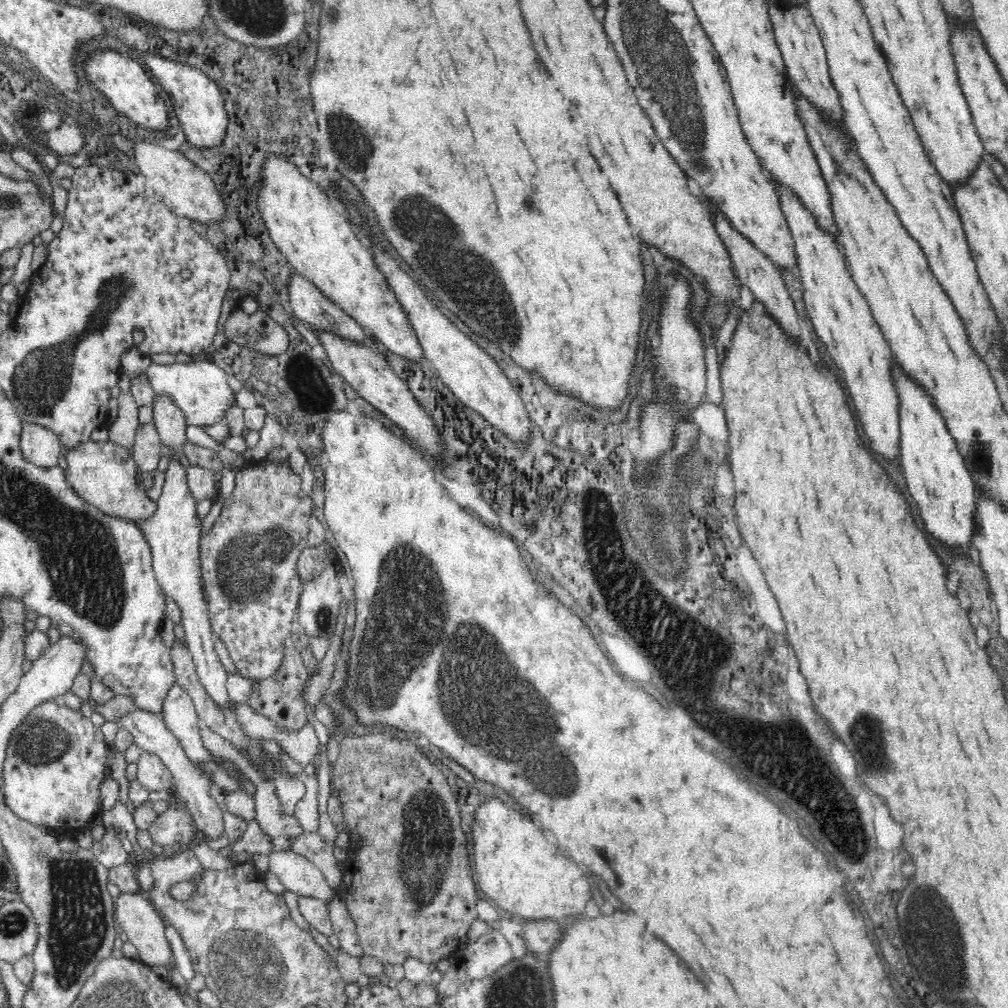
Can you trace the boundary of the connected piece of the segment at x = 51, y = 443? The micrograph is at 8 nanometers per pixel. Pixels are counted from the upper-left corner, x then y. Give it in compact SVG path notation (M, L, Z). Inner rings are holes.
M22 422L20 437L26 461L39 467L57 468L62 446L54 432L39 424Z

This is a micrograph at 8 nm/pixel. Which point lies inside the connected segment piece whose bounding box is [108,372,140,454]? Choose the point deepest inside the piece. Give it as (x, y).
(122, 432)

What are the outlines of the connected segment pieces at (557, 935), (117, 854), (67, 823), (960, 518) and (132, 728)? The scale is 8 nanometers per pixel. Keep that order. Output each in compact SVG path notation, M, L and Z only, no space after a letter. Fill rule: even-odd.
M519 920L522 938L529 953L548 956L554 945L562 939L562 925L551 920Z
M107 828L100 840L93 842L90 850L96 859L106 868L132 864L131 857L124 851L120 841L120 828Z
M71 690L45 700L45 703L38 704L13 732L3 762L2 780L5 804L15 816L18 816L18 818L46 828L67 827L75 830L82 830L82 828L89 826L95 819L94 812L100 810L100 784L102 784L104 778L108 778L108 775L106 775L106 744L104 744L104 734L100 731L100 727L96 727L92 721L90 721L90 718L86 717L86 714L82 712L82 702L82 699L72 693Z
M894 363L893 385L897 389L899 404L899 429L901 432L899 445L899 464L901 464L901 472L903 472L908 486L910 496L914 498L918 512L924 528L936 540L940 540L940 544L944 544L948 550L949 548L966 548L971 545L973 532L976 531L976 516L977 516L977 493L975 492L974 479L970 475L970 471L964 464L964 459L958 451L958 444L956 440L950 435L950 431L946 428L946 423L942 415L939 414L938 409L934 406L934 399L922 390L922 387L912 382L908 375L903 375L899 369L899 364Z
M132 710L126 716L118 720L119 728L126 729L133 736L133 744L138 745L142 752L154 753L162 759L166 768L173 776L173 793L174 797L186 804L186 809L190 811L194 826L200 832L206 835L206 838L217 840L225 832L225 823L223 822L223 805L218 804L210 796L211 782L207 780L202 773L198 771L188 755L184 752L177 736L170 732L166 723L162 720L160 714L152 714L145 710Z

